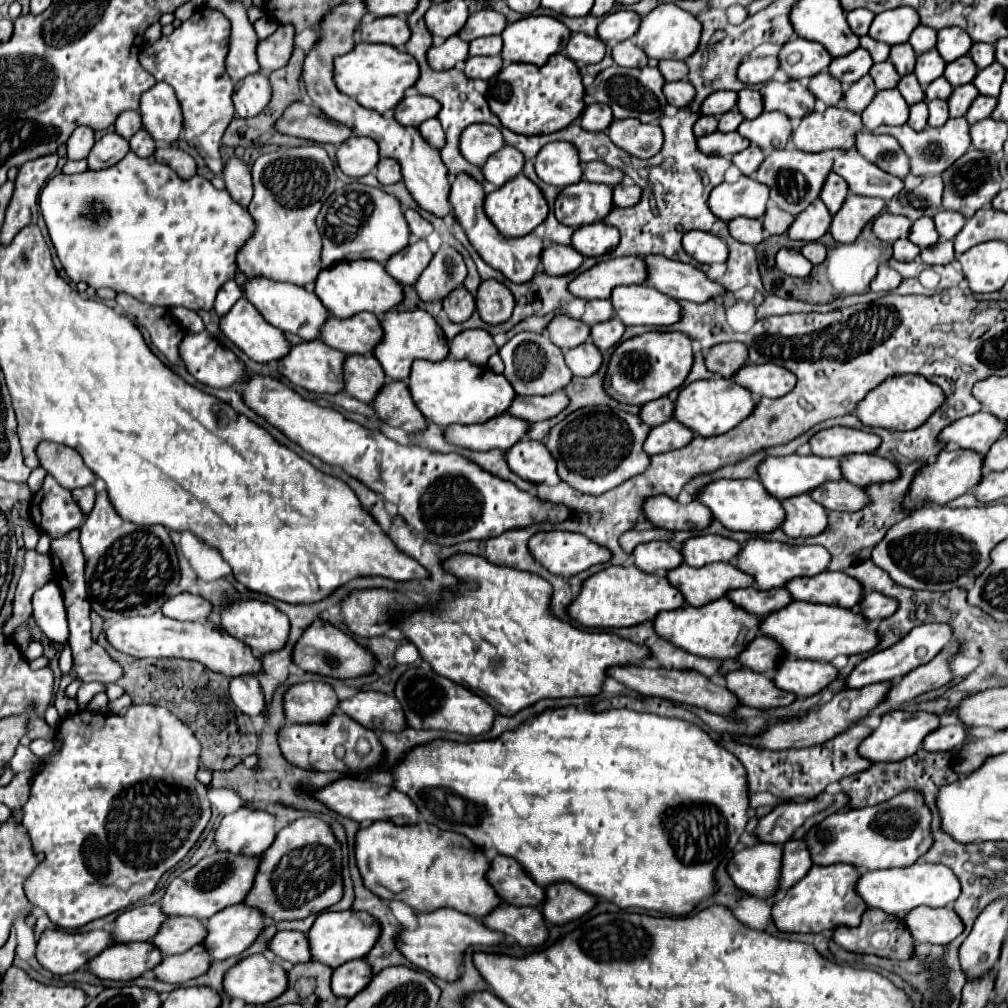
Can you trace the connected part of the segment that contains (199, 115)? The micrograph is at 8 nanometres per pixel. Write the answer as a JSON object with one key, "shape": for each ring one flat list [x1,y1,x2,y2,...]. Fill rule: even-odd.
{"shape":[[201,6,193,12,191,18,181,22,169,36,161,36,155,44,147,44,139,52,141,66,155,76,155,80,167,82,173,86,175,96,183,110,183,130,185,140,191,144,207,162,207,166,221,174,221,138,229,122,235,116,231,102,233,80,225,72,225,56,229,52,229,20,215,8]]}

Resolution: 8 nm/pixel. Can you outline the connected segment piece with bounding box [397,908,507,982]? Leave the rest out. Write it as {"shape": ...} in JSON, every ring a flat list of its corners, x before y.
{"shape":[[441,908,435,912,419,914,419,928,417,930,401,930,397,938,397,946,403,952,403,956,415,964,417,968,431,972,437,978,443,978,447,982,455,982,461,976,461,962,463,954,469,946,505,946,507,940,503,934,487,928,481,920,471,918,467,914,461,914,451,908]]}

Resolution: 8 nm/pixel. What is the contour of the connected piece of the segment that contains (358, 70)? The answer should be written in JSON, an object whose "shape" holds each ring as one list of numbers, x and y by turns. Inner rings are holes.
{"shape":[[359,42,349,54,339,56,335,60,335,84,337,88,355,98,361,106,375,110,379,114,385,114,393,110,401,100,407,88,411,88,419,78,419,64,417,60,397,50,395,46,383,46,383,44,363,44]]}

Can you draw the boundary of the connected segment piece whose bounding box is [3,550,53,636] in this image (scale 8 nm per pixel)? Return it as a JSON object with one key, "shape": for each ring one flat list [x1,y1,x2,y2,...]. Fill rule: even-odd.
{"shape":[[25,550,23,572,21,572,15,600,13,600,13,614,3,626,5,636,11,636,15,632,15,628,31,616,31,612,33,612,31,598,39,588,43,588,49,582,51,576,53,576,53,566,47,560,47,556,41,556,35,550]]}

